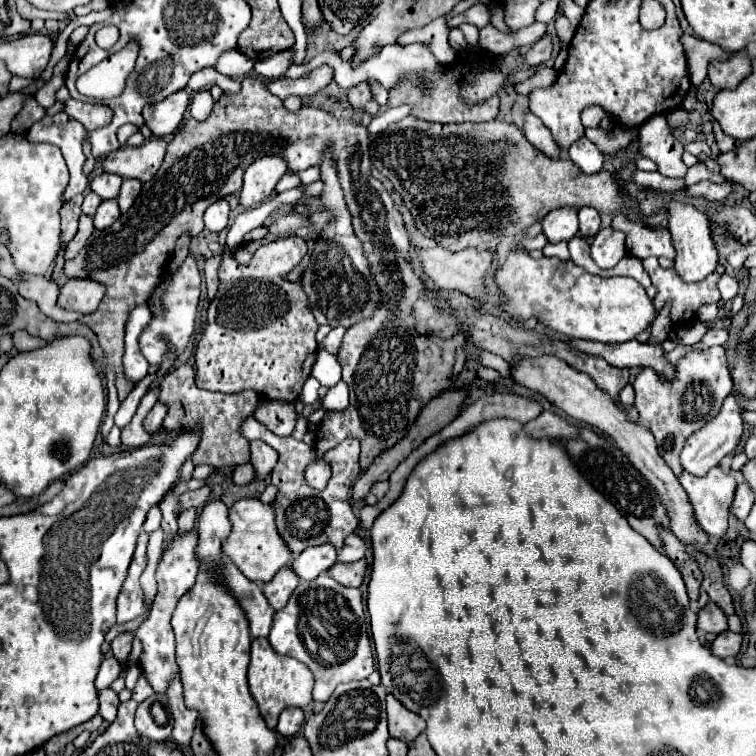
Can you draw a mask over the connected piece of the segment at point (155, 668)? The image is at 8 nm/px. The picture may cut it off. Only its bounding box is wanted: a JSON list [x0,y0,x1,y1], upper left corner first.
[135,530,199,694]

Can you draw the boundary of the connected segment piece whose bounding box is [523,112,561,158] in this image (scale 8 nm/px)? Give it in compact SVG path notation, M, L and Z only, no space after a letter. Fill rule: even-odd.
M525 112L523 114L523 132L527 136L527 140L541 150L545 156L549 158L559 158L561 150L553 144L553 136L547 130L547 126L533 114L533 112Z

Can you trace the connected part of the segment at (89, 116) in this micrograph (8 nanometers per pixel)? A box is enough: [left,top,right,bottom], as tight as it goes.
[65,98,113,130]

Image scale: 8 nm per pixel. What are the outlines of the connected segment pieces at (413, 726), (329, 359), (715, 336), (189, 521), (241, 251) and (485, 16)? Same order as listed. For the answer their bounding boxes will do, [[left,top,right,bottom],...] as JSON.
[[387,694,425,742],[311,350,341,390],[699,328,727,348],[177,508,197,533],[235,240,263,265],[449,4,491,28]]

